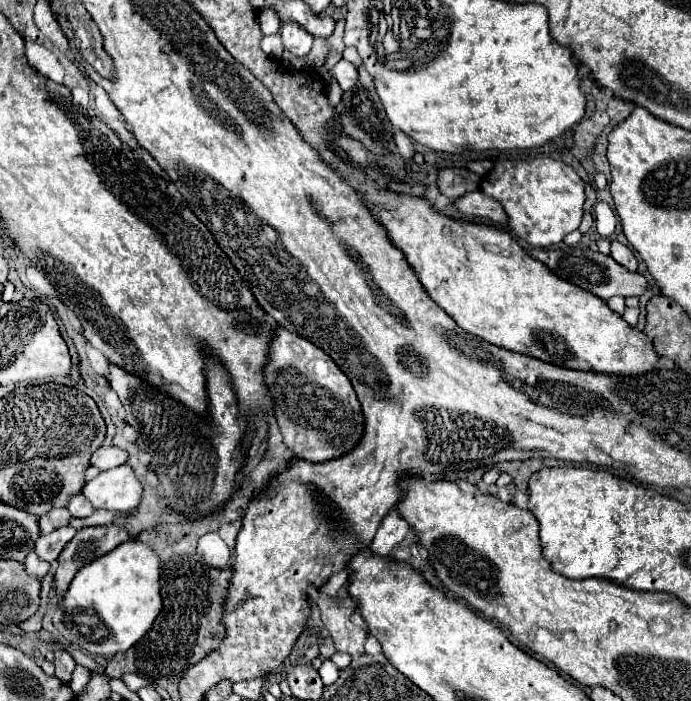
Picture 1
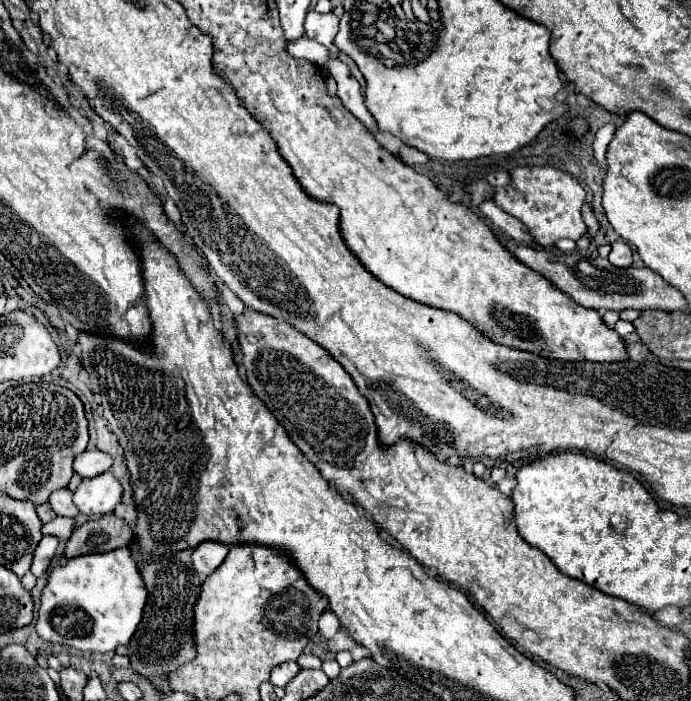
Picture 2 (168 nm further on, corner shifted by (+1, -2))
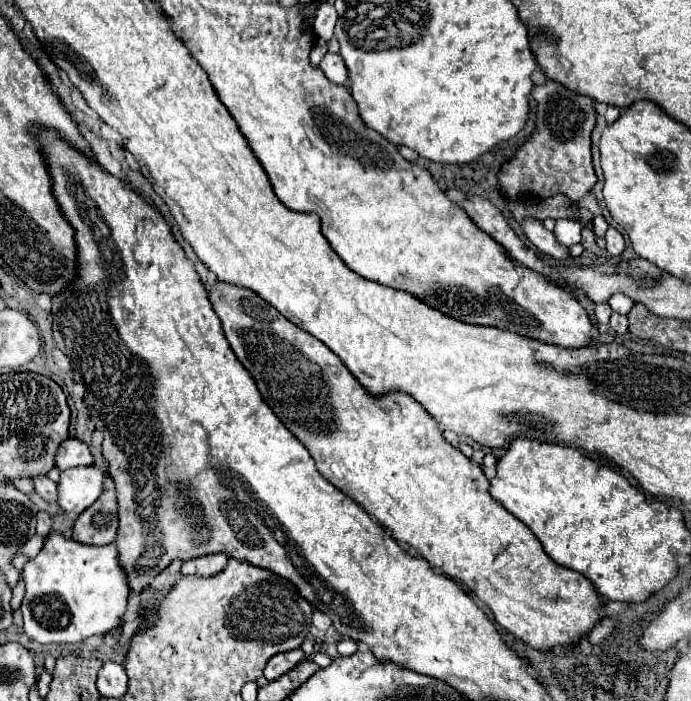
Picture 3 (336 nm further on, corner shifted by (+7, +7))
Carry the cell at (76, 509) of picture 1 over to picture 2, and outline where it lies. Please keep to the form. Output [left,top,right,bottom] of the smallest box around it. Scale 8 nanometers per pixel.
[50,489,80,517]

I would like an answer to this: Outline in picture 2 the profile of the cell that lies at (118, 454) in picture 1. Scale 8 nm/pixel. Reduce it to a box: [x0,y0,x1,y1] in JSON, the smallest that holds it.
[74,451,112,477]

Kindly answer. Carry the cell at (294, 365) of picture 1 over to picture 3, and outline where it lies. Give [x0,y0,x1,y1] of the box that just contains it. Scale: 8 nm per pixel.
[210,280,600,650]

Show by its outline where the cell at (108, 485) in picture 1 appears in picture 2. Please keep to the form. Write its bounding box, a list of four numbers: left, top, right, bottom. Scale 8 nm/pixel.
[74,473,122,515]

